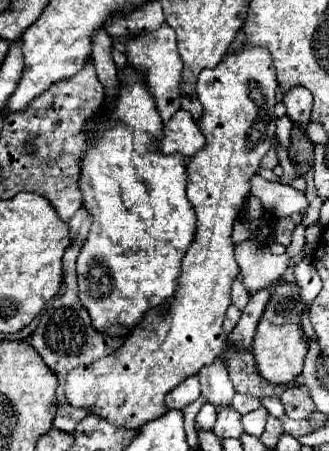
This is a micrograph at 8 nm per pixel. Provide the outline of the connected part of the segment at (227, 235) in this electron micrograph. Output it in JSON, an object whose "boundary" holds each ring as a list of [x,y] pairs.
{"boundary":[[[245,42],[215,68],[199,74],[197,98],[203,104],[199,128],[205,136],[205,148],[187,164],[187,198],[195,208],[197,230],[181,262],[173,300],[147,312],[117,352],[87,368],[71,370],[65,384],[69,404],[87,406],[115,426],[137,430],[167,412],[167,392],[223,354],[225,334],[221,324],[231,304],[231,284],[239,274],[231,234],[249,196],[249,180],[273,146],[275,86],[277,78],[269,50]]]}

